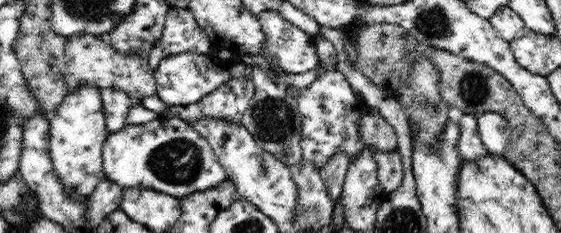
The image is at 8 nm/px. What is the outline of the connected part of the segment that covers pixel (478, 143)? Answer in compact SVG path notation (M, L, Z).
M463 114L458 127L460 127L460 136L456 142L456 149L460 153L461 161L464 163L478 161L487 150L480 138L476 117L472 114Z

